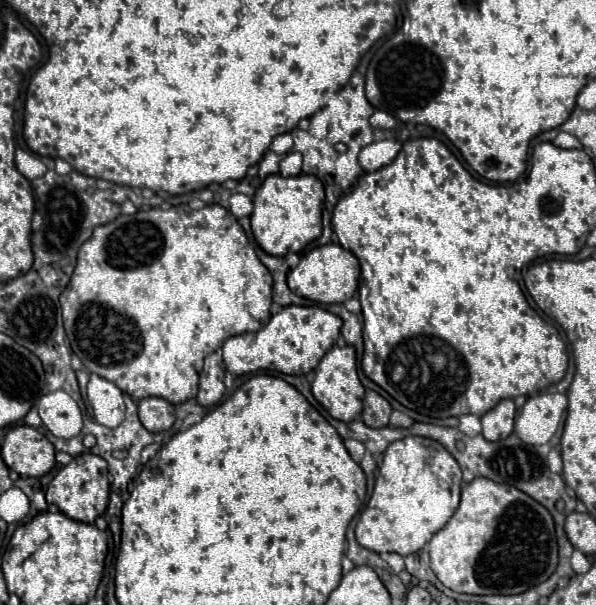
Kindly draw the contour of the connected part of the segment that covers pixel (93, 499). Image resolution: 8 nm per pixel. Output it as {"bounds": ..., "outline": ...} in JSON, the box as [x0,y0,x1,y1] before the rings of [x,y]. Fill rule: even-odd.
{"bounds":[45,452,109,524],"outline":[[[83,452],[75,456],[67,466],[59,470],[59,474],[51,480],[46,490],[45,498],[48,504],[59,506],[63,514],[73,520],[93,524],[97,516],[107,510],[109,504],[109,478],[107,478],[107,462],[101,456],[91,452]]]}

